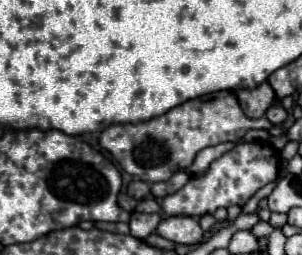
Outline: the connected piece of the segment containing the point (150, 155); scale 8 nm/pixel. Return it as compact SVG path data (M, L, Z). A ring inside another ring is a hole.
M218 91L198 99L190 99L170 109L168 113L148 121L110 125L102 131L100 145L112 153L112 157L126 173L146 183L156 183L168 181L176 171L192 165L196 153L204 147L224 141L238 141L250 129L272 129L272 123L266 117L246 117L232 91Z

